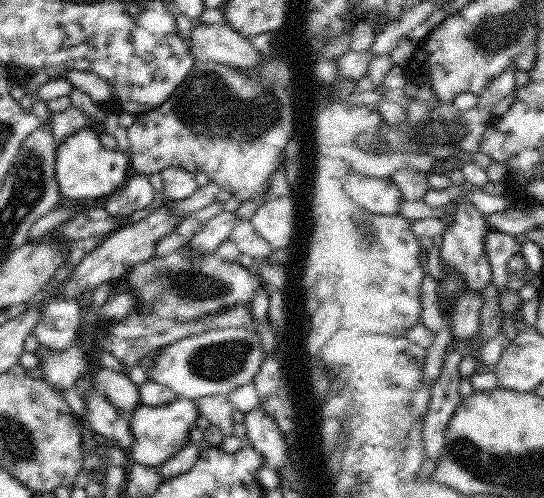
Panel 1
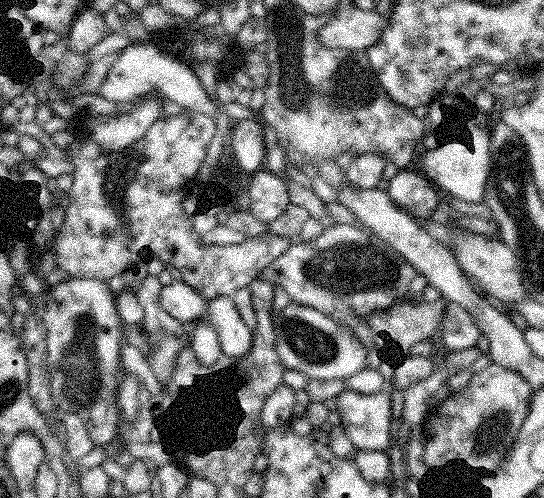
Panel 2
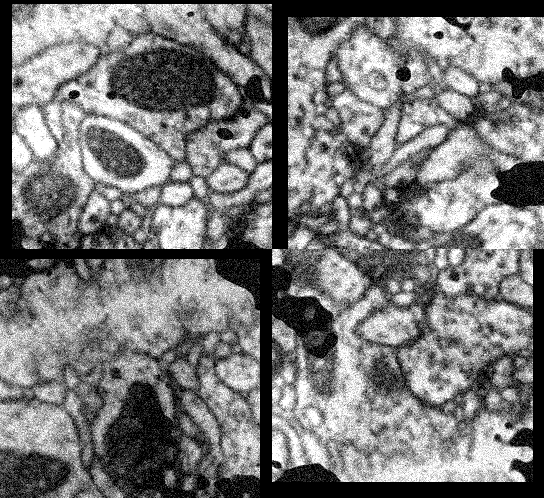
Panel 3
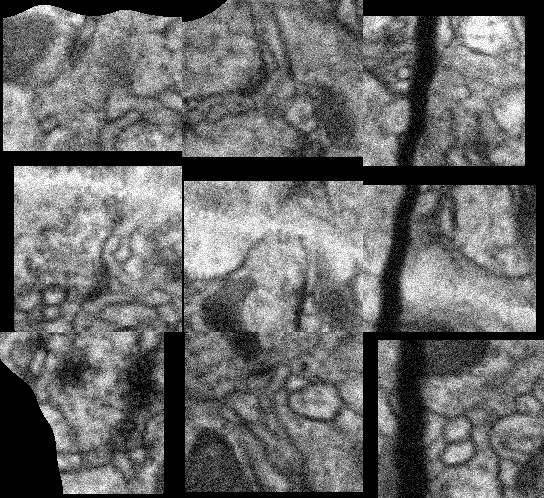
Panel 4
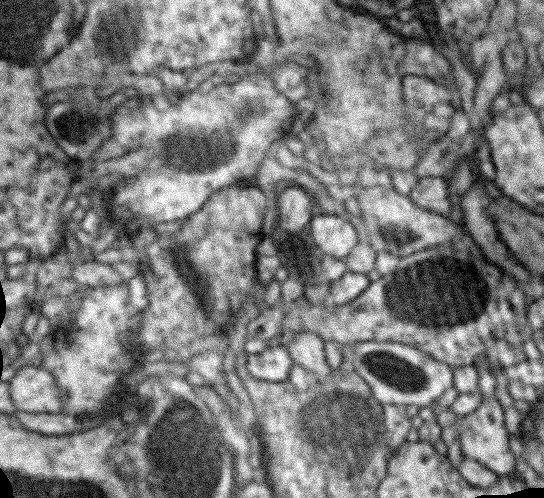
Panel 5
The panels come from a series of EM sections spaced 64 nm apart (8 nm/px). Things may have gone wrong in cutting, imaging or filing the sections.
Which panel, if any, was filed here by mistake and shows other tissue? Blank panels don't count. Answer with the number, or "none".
none

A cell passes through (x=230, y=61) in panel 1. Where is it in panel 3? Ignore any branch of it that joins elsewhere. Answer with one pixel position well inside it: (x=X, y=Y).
(x=392, y=327)

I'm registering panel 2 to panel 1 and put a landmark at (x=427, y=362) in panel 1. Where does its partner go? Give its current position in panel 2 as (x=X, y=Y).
(x=52, y=301)

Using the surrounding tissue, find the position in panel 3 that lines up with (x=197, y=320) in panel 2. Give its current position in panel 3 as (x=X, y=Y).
(x=254, y=390)

